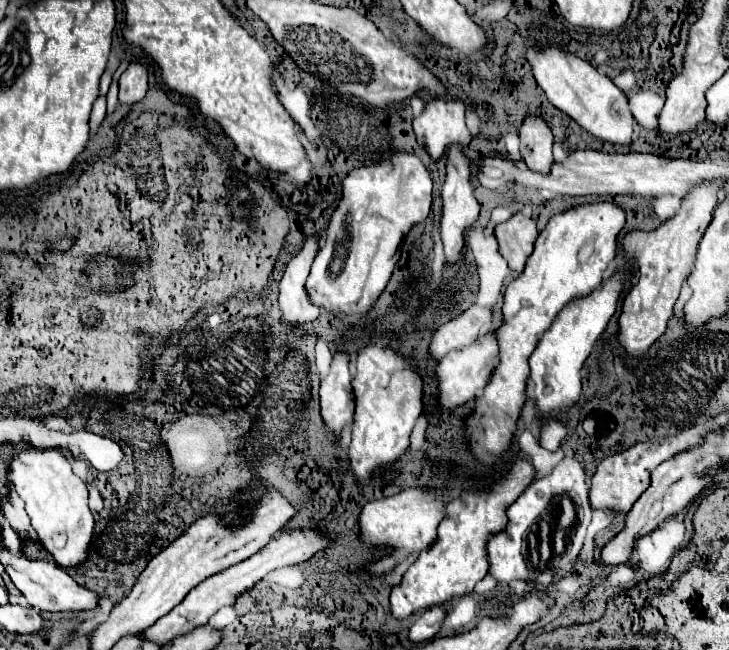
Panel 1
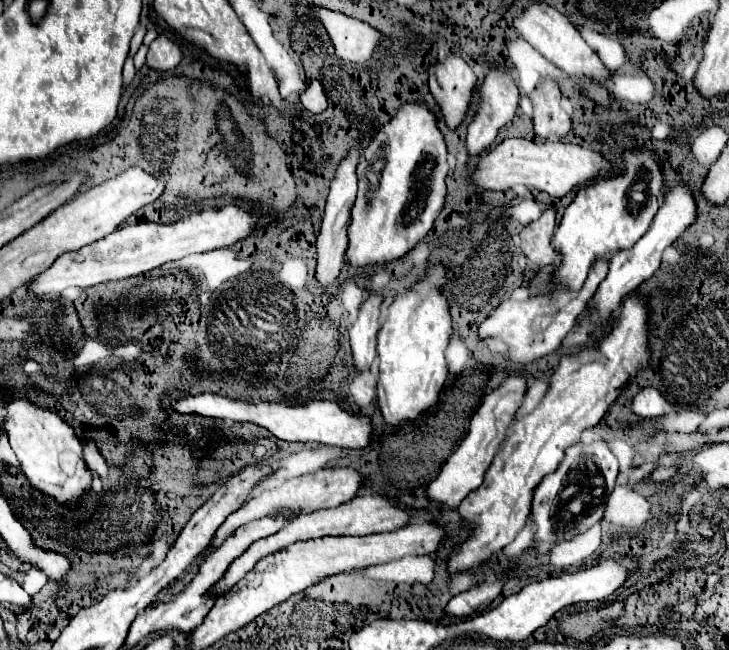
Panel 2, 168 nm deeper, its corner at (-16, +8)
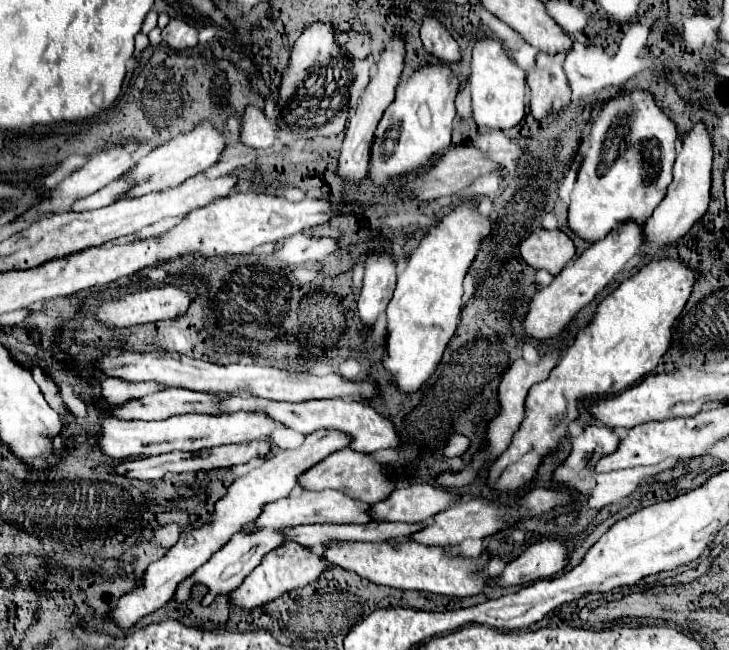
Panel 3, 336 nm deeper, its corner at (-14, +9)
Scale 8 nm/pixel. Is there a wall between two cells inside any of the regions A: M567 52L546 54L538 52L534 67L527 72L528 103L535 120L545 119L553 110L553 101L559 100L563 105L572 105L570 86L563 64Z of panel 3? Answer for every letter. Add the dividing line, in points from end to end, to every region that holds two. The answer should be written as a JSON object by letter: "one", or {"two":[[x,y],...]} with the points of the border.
{"A":"one"}

